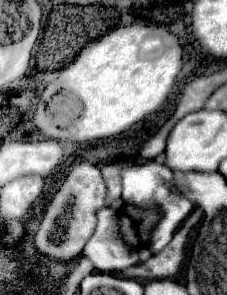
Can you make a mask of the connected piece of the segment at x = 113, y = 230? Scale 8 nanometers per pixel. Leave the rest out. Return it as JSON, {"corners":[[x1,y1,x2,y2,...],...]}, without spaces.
{"corners":[[102,209,98,213,98,225,94,235,84,247,84,257,88,257,100,273,124,271,139,263,139,254,130,248,118,231,118,213,112,209]]}

